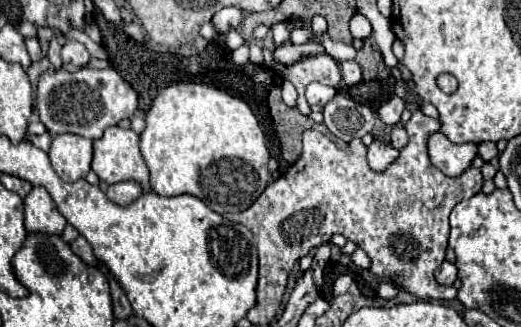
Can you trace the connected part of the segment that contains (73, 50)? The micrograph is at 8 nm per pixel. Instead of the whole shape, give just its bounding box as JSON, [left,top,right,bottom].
[61,40,89,66]

